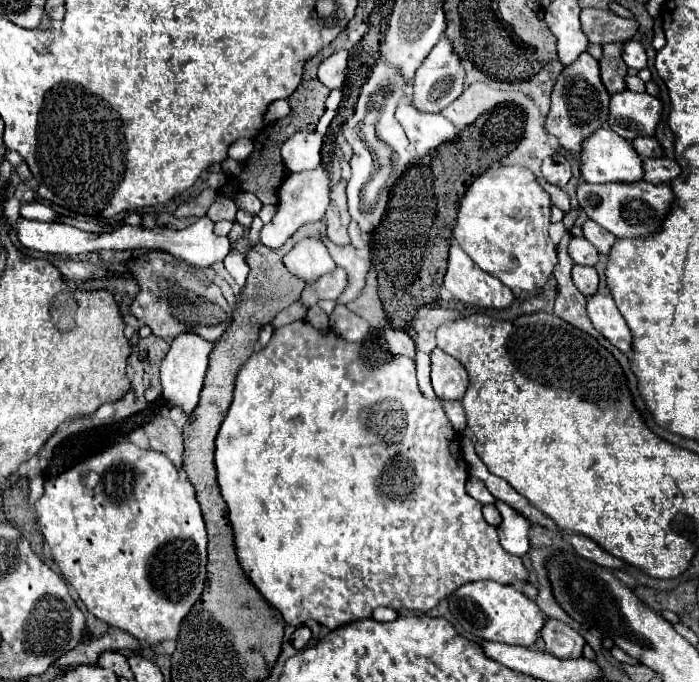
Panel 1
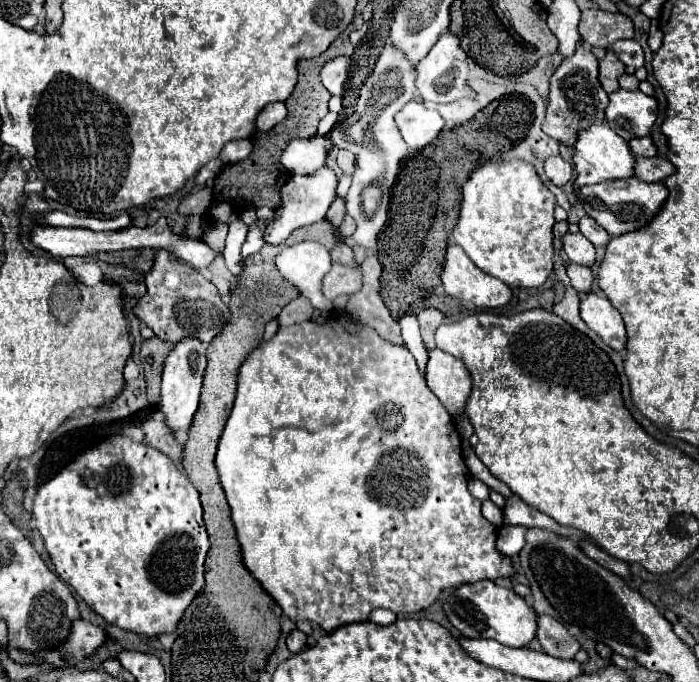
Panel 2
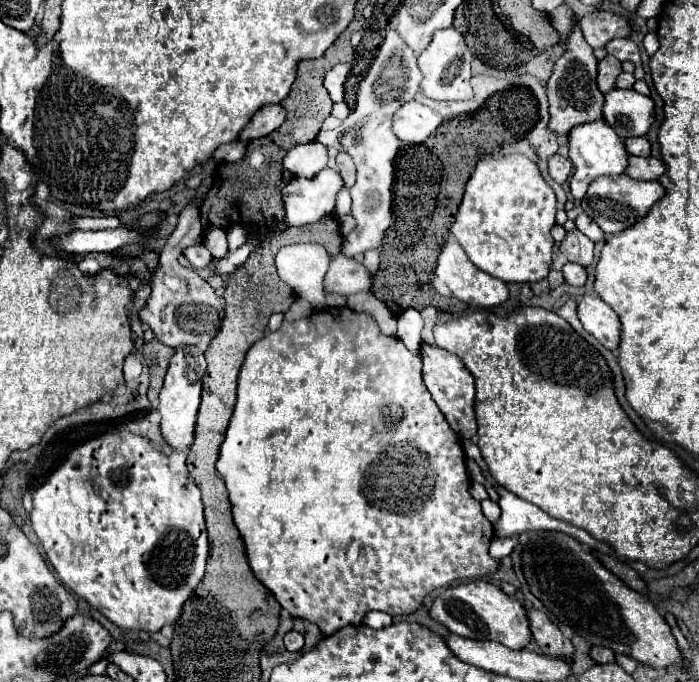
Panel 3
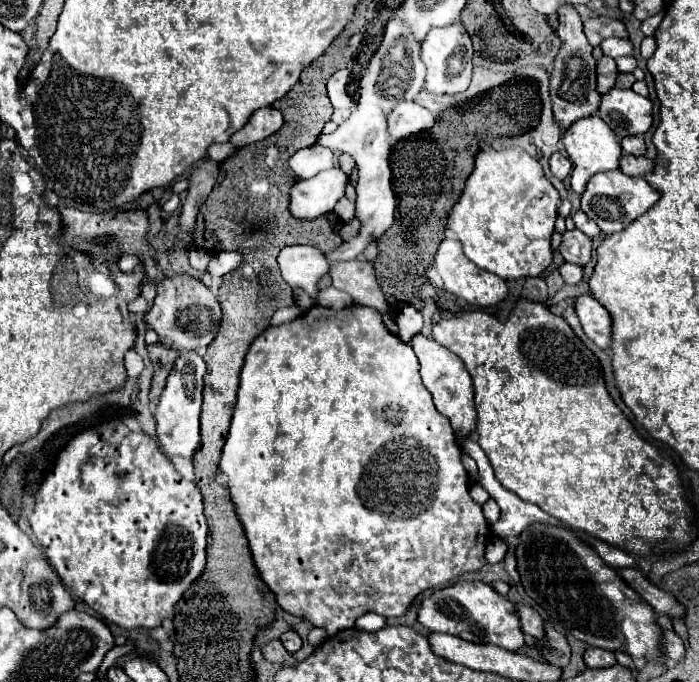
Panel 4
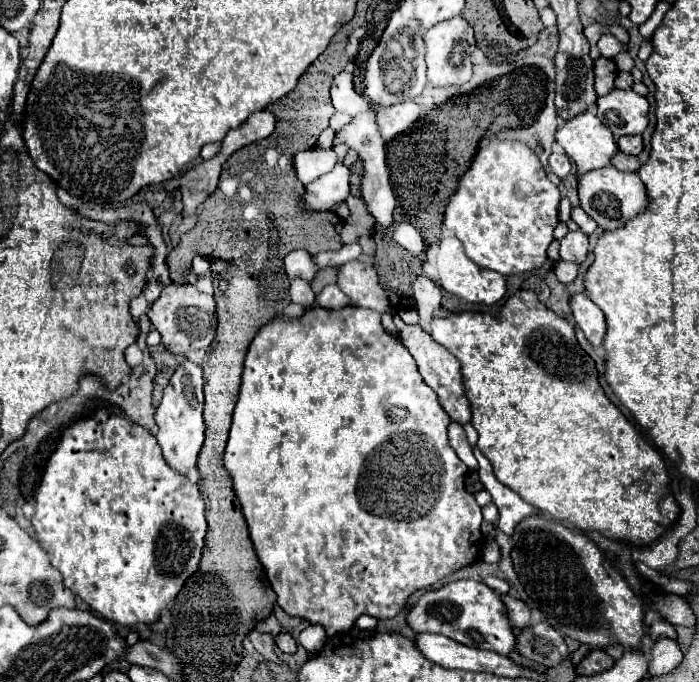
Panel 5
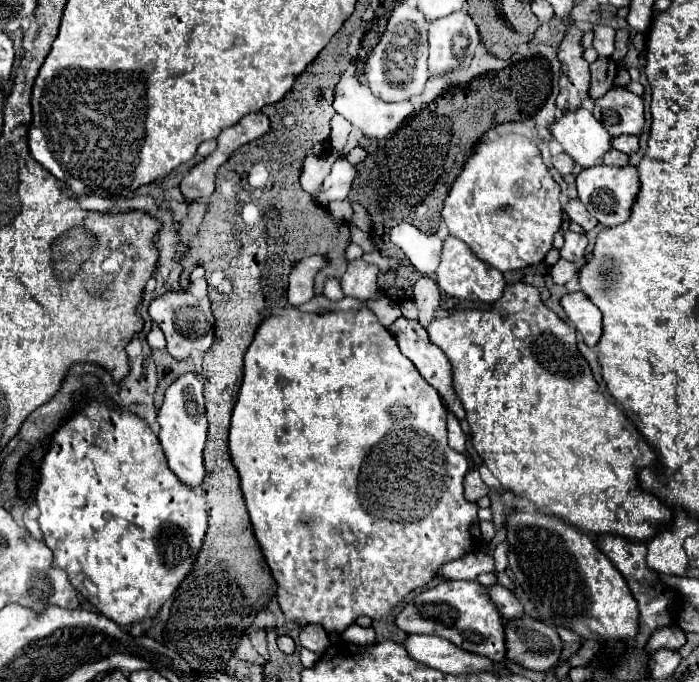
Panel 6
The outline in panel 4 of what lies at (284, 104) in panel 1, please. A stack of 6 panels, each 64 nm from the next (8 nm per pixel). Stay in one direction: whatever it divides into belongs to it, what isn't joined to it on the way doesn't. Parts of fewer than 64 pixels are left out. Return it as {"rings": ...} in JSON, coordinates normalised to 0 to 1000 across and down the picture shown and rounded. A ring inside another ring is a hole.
{"rings":[[[372,158],[366,161],[358,176],[352,179],[349,188],[343,188],[340,194],[332,196],[329,211],[335,217],[346,217],[352,211],[363,211],[372,208],[378,202],[383,202],[386,196],[392,196],[401,185],[403,185],[403,167],[392,158]]]}

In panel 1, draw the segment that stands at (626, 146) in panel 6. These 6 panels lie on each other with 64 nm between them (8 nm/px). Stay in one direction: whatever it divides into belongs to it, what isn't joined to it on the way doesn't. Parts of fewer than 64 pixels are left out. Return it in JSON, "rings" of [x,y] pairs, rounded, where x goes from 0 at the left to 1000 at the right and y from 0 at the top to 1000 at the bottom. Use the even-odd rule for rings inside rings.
{"rings":[[[933,199],[930,202],[910,202],[904,211],[907,211],[907,220],[913,223],[913,229],[918,229],[918,232],[944,232],[950,226],[944,211]]]}

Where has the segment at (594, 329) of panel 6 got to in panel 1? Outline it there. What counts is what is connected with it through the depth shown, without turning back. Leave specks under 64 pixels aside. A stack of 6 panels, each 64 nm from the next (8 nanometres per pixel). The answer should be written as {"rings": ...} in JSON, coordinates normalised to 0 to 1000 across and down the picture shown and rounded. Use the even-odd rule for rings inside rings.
{"rings":[[[850,431],[841,437],[838,443],[838,457],[841,466],[847,469],[847,478],[873,501],[878,504],[887,516],[893,516],[896,522],[904,519],[904,490],[890,466],[890,460],[884,457],[876,434],[864,434],[864,431]]]}

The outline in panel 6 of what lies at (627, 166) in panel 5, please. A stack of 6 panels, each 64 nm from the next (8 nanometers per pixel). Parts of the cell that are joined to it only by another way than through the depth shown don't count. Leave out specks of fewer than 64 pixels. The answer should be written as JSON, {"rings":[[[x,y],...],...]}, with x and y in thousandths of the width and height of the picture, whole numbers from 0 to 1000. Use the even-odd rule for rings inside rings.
{"rings":[[[876,217],[873,223],[867,223],[867,226],[861,229],[861,235],[858,235],[858,238],[861,238],[861,240],[867,240],[867,243],[896,243],[896,240],[898,240],[898,229]]]}

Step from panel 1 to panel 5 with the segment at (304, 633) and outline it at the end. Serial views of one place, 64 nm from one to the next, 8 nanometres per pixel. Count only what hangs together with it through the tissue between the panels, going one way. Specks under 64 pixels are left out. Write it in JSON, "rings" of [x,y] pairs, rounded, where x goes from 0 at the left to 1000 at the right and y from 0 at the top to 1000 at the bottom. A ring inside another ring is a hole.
{"rings":[[[398,930],[395,933],[395,947],[409,959],[421,959],[423,956],[423,938],[415,930]]]}

